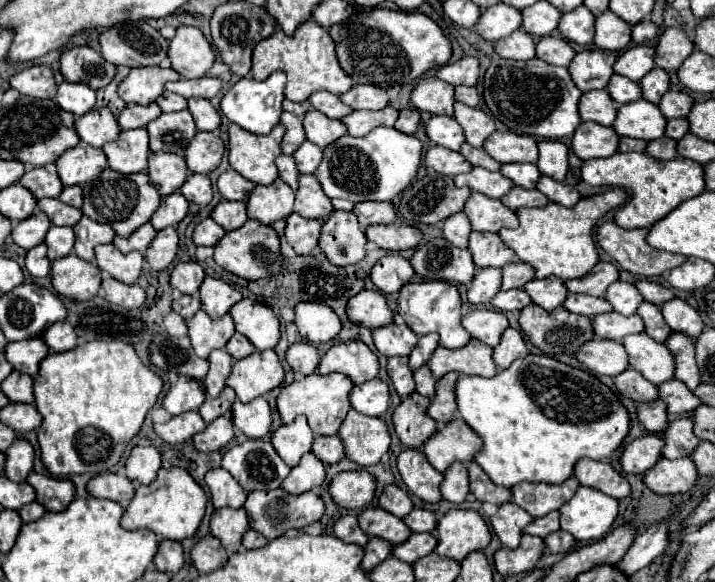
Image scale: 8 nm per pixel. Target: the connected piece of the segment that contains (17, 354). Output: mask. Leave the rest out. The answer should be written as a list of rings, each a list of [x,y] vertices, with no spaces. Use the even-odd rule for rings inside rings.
[[[30,338],[26,342],[8,342],[4,354],[6,360],[14,366],[14,370],[24,372],[28,376],[36,376],[38,362],[48,354],[48,346],[42,338]]]

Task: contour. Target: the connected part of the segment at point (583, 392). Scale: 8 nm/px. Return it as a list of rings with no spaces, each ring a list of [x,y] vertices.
[[[528,354],[524,358],[518,358],[510,364],[510,368],[498,372],[496,376],[492,378],[484,378],[484,376],[458,376],[458,382],[456,382],[456,404],[458,404],[458,412],[460,416],[464,418],[464,422],[480,436],[482,440],[482,448],[474,454],[474,462],[480,464],[480,468],[490,476],[490,480],[498,486],[504,486],[504,488],[510,488],[514,484],[520,484],[524,480],[528,482],[552,482],[552,484],[560,484],[564,482],[566,478],[572,476],[572,470],[574,470],[574,464],[580,460],[580,458],[592,458],[592,460],[608,460],[610,454],[622,444],[624,436],[628,434],[628,424],[630,424],[630,418],[628,418],[628,412],[626,408],[620,404],[620,400],[616,398],[616,394],[604,386],[598,378],[594,378],[592,374],[580,370],[580,368],[572,368],[568,364],[562,364],[550,356],[544,356],[544,354]]]

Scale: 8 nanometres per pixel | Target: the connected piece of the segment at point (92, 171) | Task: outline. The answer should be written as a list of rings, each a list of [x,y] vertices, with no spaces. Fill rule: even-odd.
[[[80,144],[66,150],[54,164],[64,186],[70,186],[70,184],[82,186],[94,180],[106,168],[108,162],[100,148]]]

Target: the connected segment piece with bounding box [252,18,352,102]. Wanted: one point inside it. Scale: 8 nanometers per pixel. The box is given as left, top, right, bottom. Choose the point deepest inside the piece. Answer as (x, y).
(308, 58)

